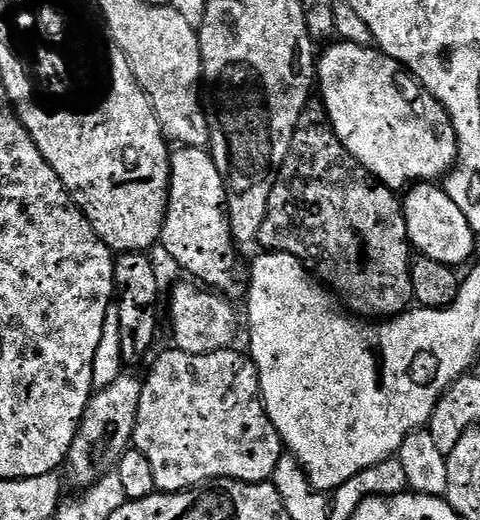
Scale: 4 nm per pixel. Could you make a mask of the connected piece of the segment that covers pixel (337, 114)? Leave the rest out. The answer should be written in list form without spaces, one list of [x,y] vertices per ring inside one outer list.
[[[347,40],[341,42],[334,42],[334,45],[327,50],[326,53],[319,55],[316,60],[316,88],[320,93],[322,91],[322,104],[327,116],[330,118],[330,125],[334,128],[334,132],[340,138],[340,142],[344,142],[347,150],[353,154],[356,159],[361,162],[363,169],[369,175],[373,176],[375,181],[386,184],[402,184],[410,176],[410,164],[446,164],[445,166],[453,165],[456,155],[456,145],[458,139],[456,138],[456,130],[452,126],[452,118],[448,118],[448,114],[444,110],[444,106],[432,93],[423,89],[419,84],[418,79],[407,72],[402,67],[399,60],[393,60],[391,56],[386,55],[385,52],[379,50],[377,47],[371,46],[365,48],[364,46],[356,46]]]

